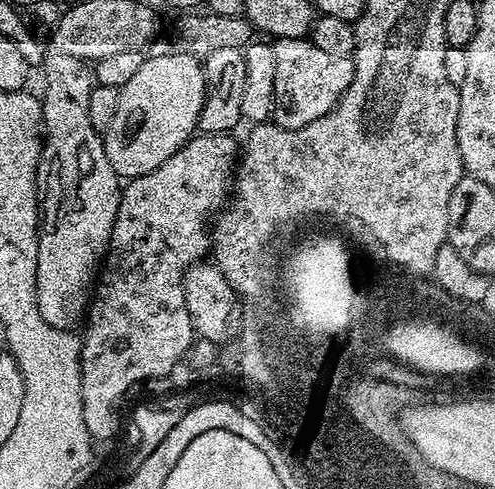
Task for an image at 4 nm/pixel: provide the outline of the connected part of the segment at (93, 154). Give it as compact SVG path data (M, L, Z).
M53 48L45 53L41 73L45 76L46 88L41 94L44 139L36 176L40 199L36 312L49 326L71 330L86 315L100 262L106 255L108 242L111 241L122 189L119 177L109 165L102 135L89 121L89 95L95 83L88 63L74 58L73 55L61 54Z

